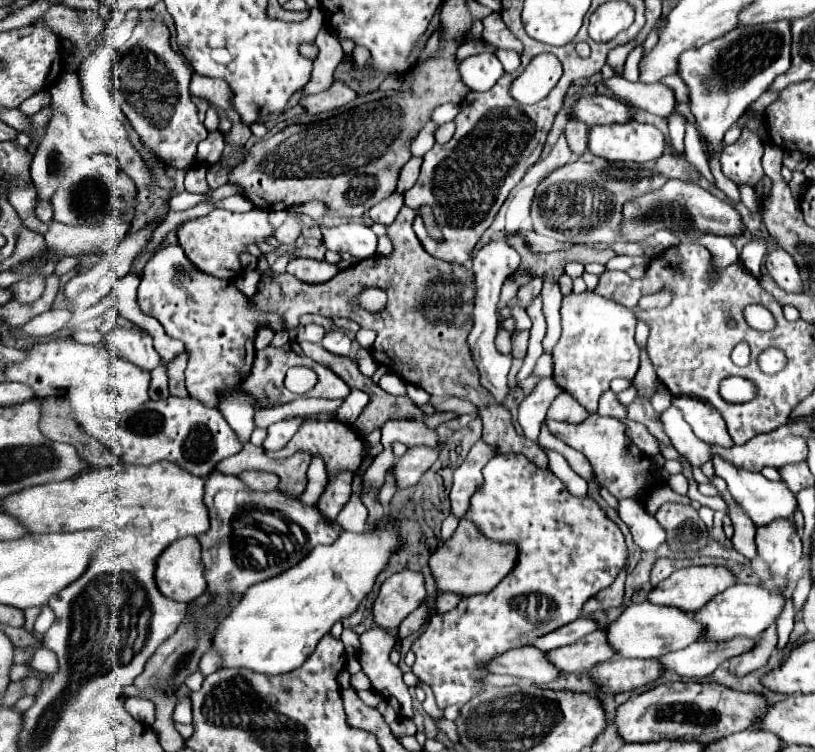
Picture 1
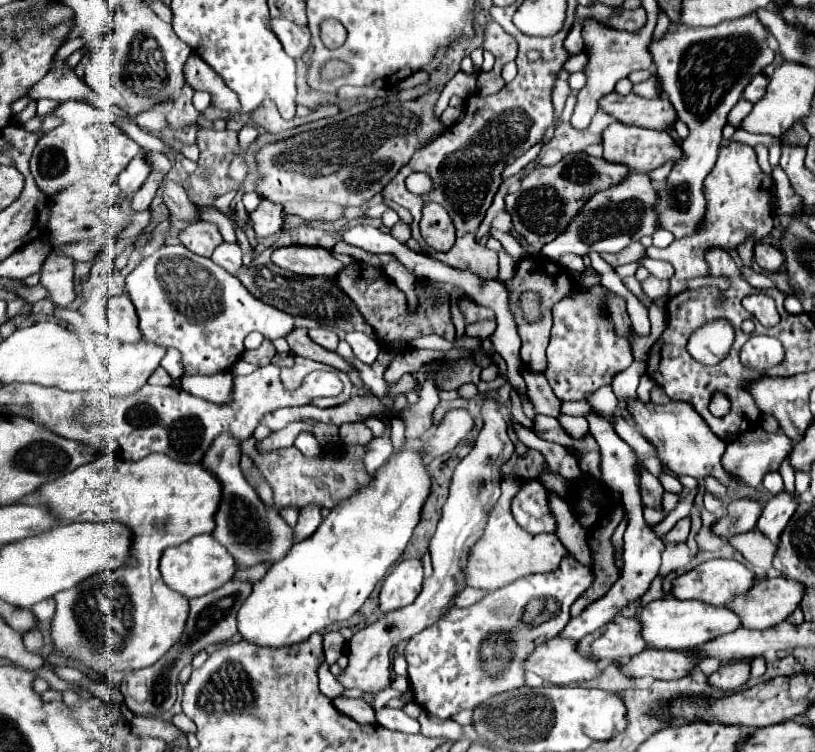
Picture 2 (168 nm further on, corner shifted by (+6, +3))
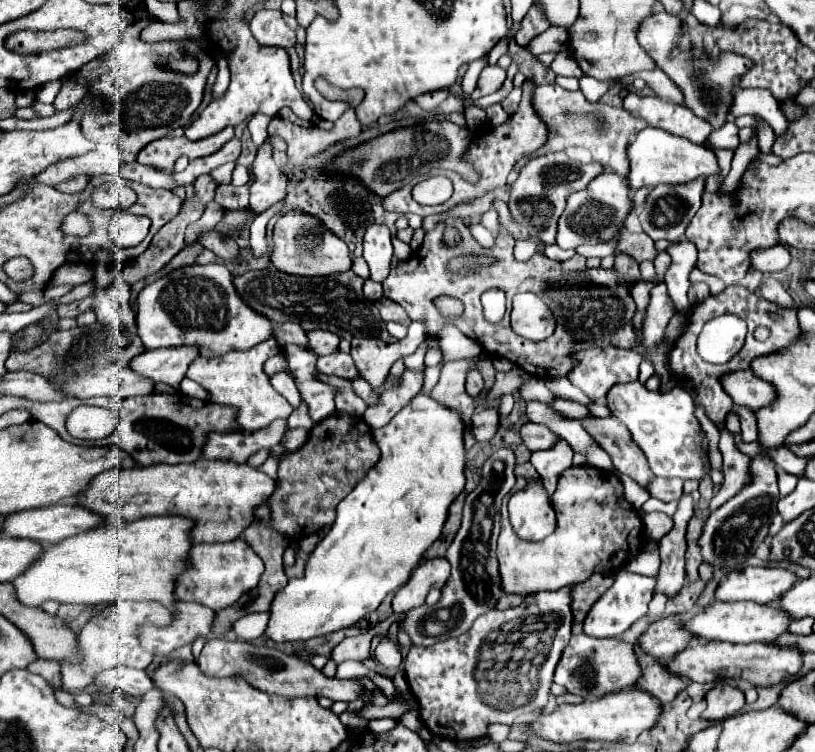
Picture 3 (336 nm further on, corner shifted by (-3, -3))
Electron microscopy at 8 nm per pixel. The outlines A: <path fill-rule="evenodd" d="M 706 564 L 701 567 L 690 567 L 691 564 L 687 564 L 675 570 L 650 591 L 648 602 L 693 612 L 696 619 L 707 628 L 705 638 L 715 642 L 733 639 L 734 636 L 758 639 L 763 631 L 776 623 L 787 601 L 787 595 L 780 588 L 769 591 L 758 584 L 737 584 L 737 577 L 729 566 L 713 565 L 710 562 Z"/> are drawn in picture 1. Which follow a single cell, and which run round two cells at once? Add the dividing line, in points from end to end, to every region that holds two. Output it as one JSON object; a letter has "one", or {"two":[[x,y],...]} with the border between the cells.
{"A":{"two":[[736,584],[717,594],[693,613]]}}

